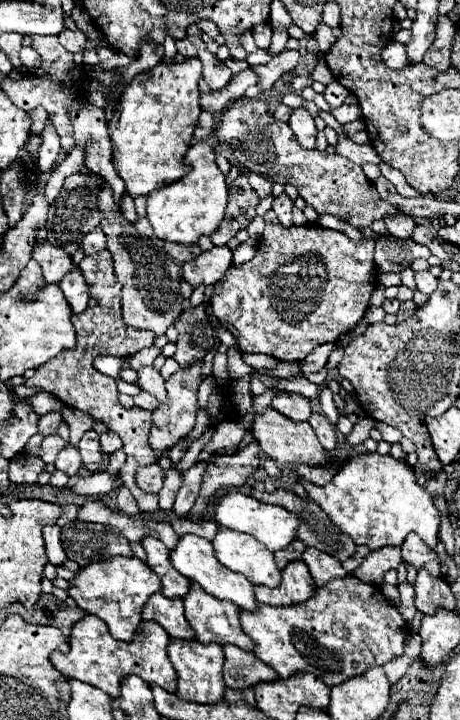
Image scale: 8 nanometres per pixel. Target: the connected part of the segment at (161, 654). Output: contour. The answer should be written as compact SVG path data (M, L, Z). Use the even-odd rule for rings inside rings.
M87 614L83 620L79 620L73 626L69 644L71 644L71 650L67 654L53 652L51 664L65 678L75 678L75 680L87 682L91 686L97 686L111 698L119 696L121 680L131 674L143 678L149 684L157 684L167 692L177 690L177 672L167 656L167 646L171 644L171 640L169 640L169 634L159 624L143 622L141 628L137 630L133 642L119 642L109 634L107 624L101 622L101 618Z

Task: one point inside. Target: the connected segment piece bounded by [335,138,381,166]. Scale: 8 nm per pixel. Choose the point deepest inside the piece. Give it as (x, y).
(360, 155)

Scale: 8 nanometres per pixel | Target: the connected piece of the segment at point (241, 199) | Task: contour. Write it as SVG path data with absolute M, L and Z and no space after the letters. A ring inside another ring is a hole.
M241 174L235 182L235 188L229 194L225 220L221 222L221 228L211 236L211 242L215 246L225 246L239 230L247 228L255 216L257 204L259 204L259 196L249 186L247 176Z

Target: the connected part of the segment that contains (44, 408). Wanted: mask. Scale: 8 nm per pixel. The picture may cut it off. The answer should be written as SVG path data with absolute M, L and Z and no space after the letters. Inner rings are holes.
M40 392L34 395L33 398L29 398L29 400L31 400L33 410L35 410L35 412L39 412L41 416L43 416L43 414L47 414L47 412L51 412L51 410L61 410L61 408L63 408L61 400L59 400L59 398L55 398L53 394L48 392Z

